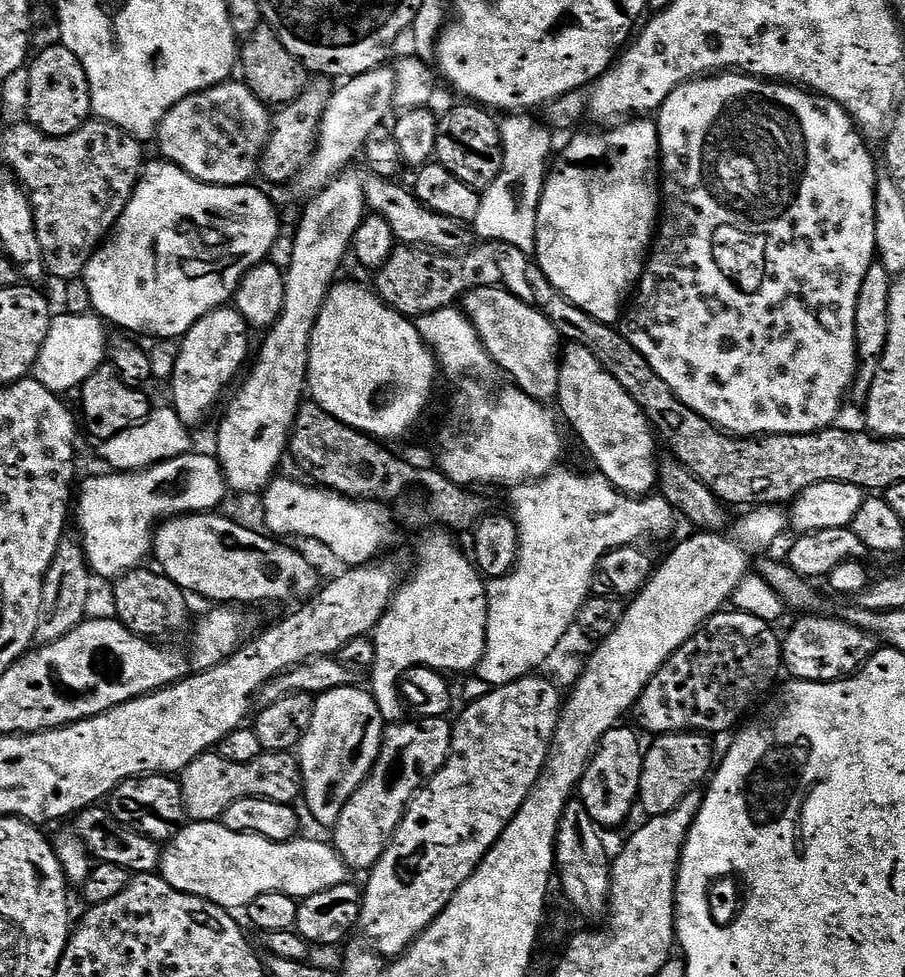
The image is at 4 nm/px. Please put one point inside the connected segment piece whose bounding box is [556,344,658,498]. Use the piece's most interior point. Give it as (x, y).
(615, 432)

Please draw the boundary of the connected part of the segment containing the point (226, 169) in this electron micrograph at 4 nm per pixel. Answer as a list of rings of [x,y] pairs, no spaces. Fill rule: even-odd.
[[[225,82],[216,84],[213,88],[207,88],[204,92],[196,92],[192,96],[187,96],[182,102],[178,102],[166,114],[166,118],[162,118],[160,129],[157,130],[154,137],[155,143],[160,143],[159,155],[167,160],[170,164],[176,164],[182,170],[186,170],[186,174],[190,174],[195,180],[201,180],[203,184],[217,184],[218,186],[226,186],[227,188],[235,188],[244,186],[249,183],[248,180],[253,175],[257,175],[260,166],[260,157],[264,155],[264,147],[268,145],[268,134],[272,131],[272,116],[270,115],[269,105],[264,104],[248,89],[248,85],[243,82]]]

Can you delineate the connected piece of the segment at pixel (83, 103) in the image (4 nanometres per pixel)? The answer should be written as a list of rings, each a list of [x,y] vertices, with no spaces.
[[[53,42],[49,48],[42,49],[35,56],[36,53],[26,68],[30,90],[27,123],[48,137],[79,132],[92,116],[90,82],[86,78],[86,70],[82,70],[82,62],[78,62],[70,49],[59,42]]]

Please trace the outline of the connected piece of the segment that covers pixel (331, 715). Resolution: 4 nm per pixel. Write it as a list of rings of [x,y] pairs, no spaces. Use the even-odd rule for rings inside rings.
[[[349,686],[319,693],[312,706],[312,717],[306,734],[298,745],[302,800],[306,810],[314,810],[311,819],[322,826],[322,818],[332,818],[332,826],[338,822],[344,804],[360,789],[361,782],[372,772],[380,753],[380,743],[384,740],[386,717],[380,713],[378,702],[367,687]]]

